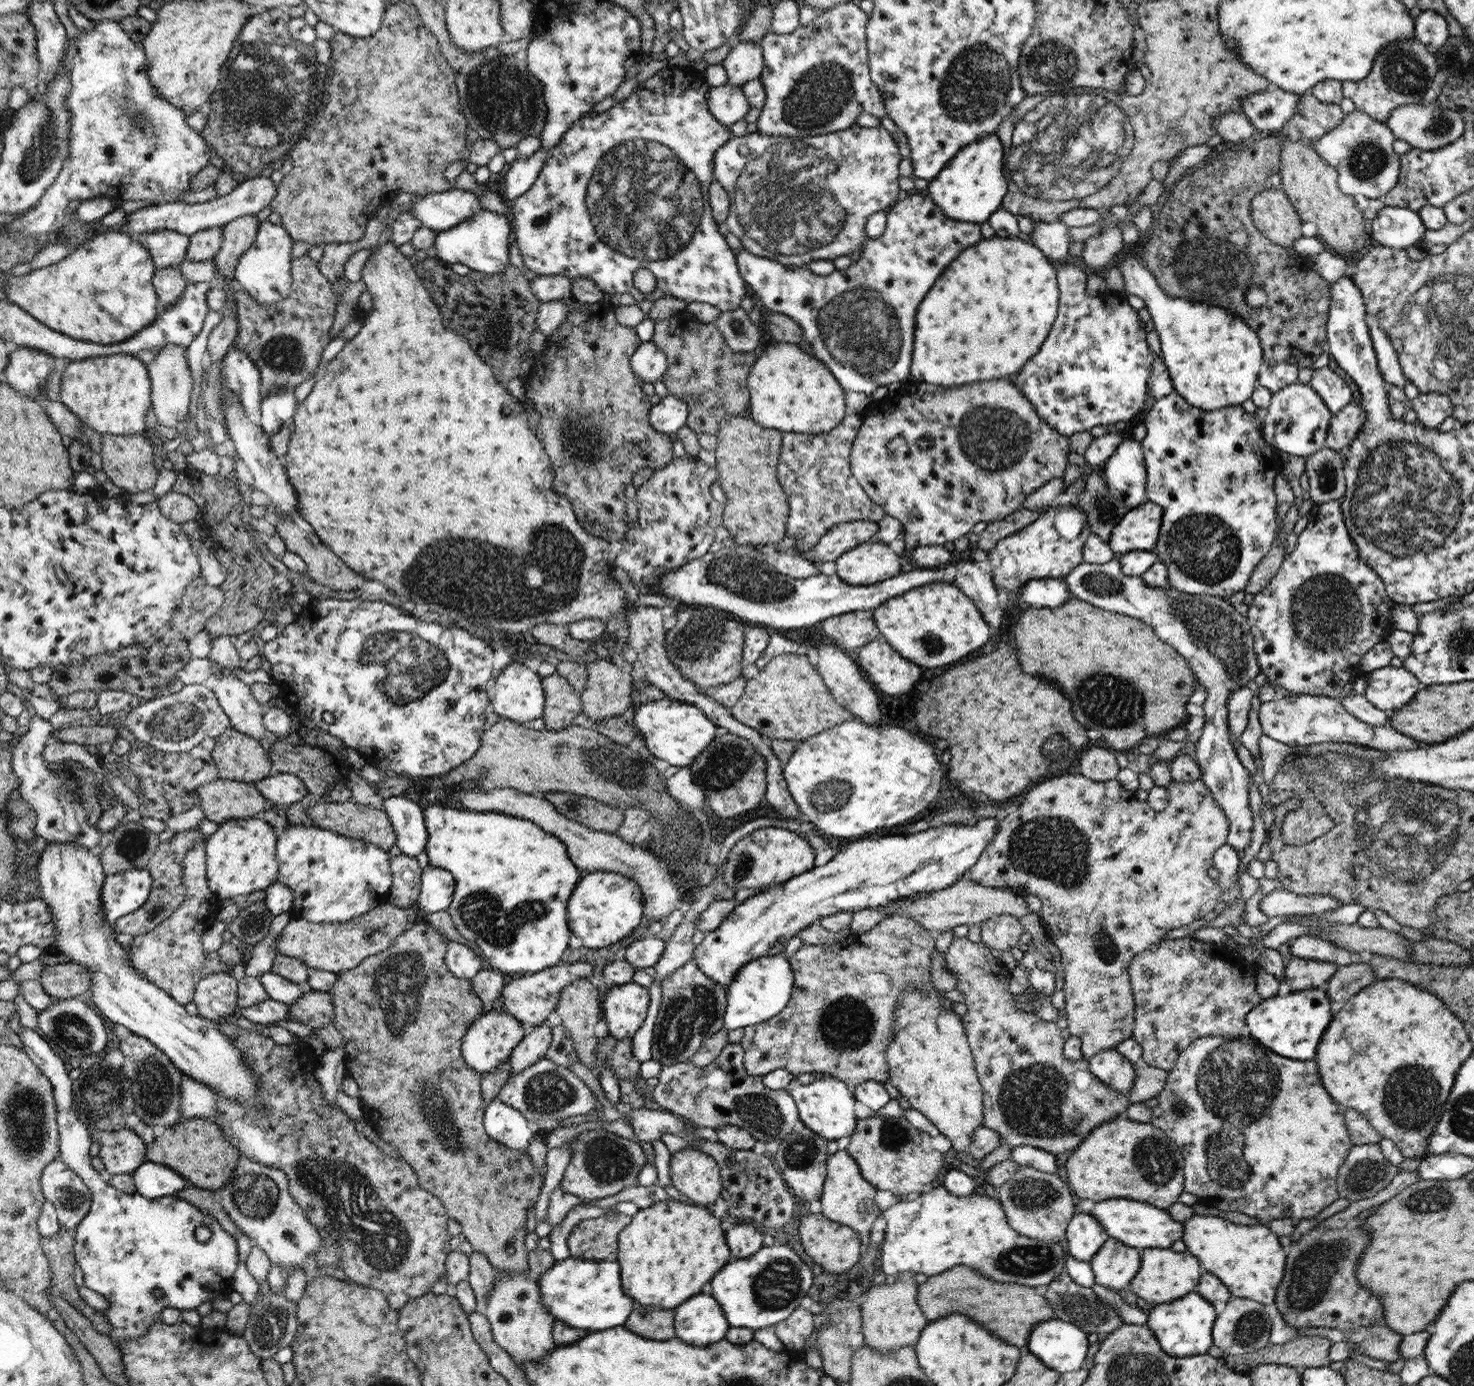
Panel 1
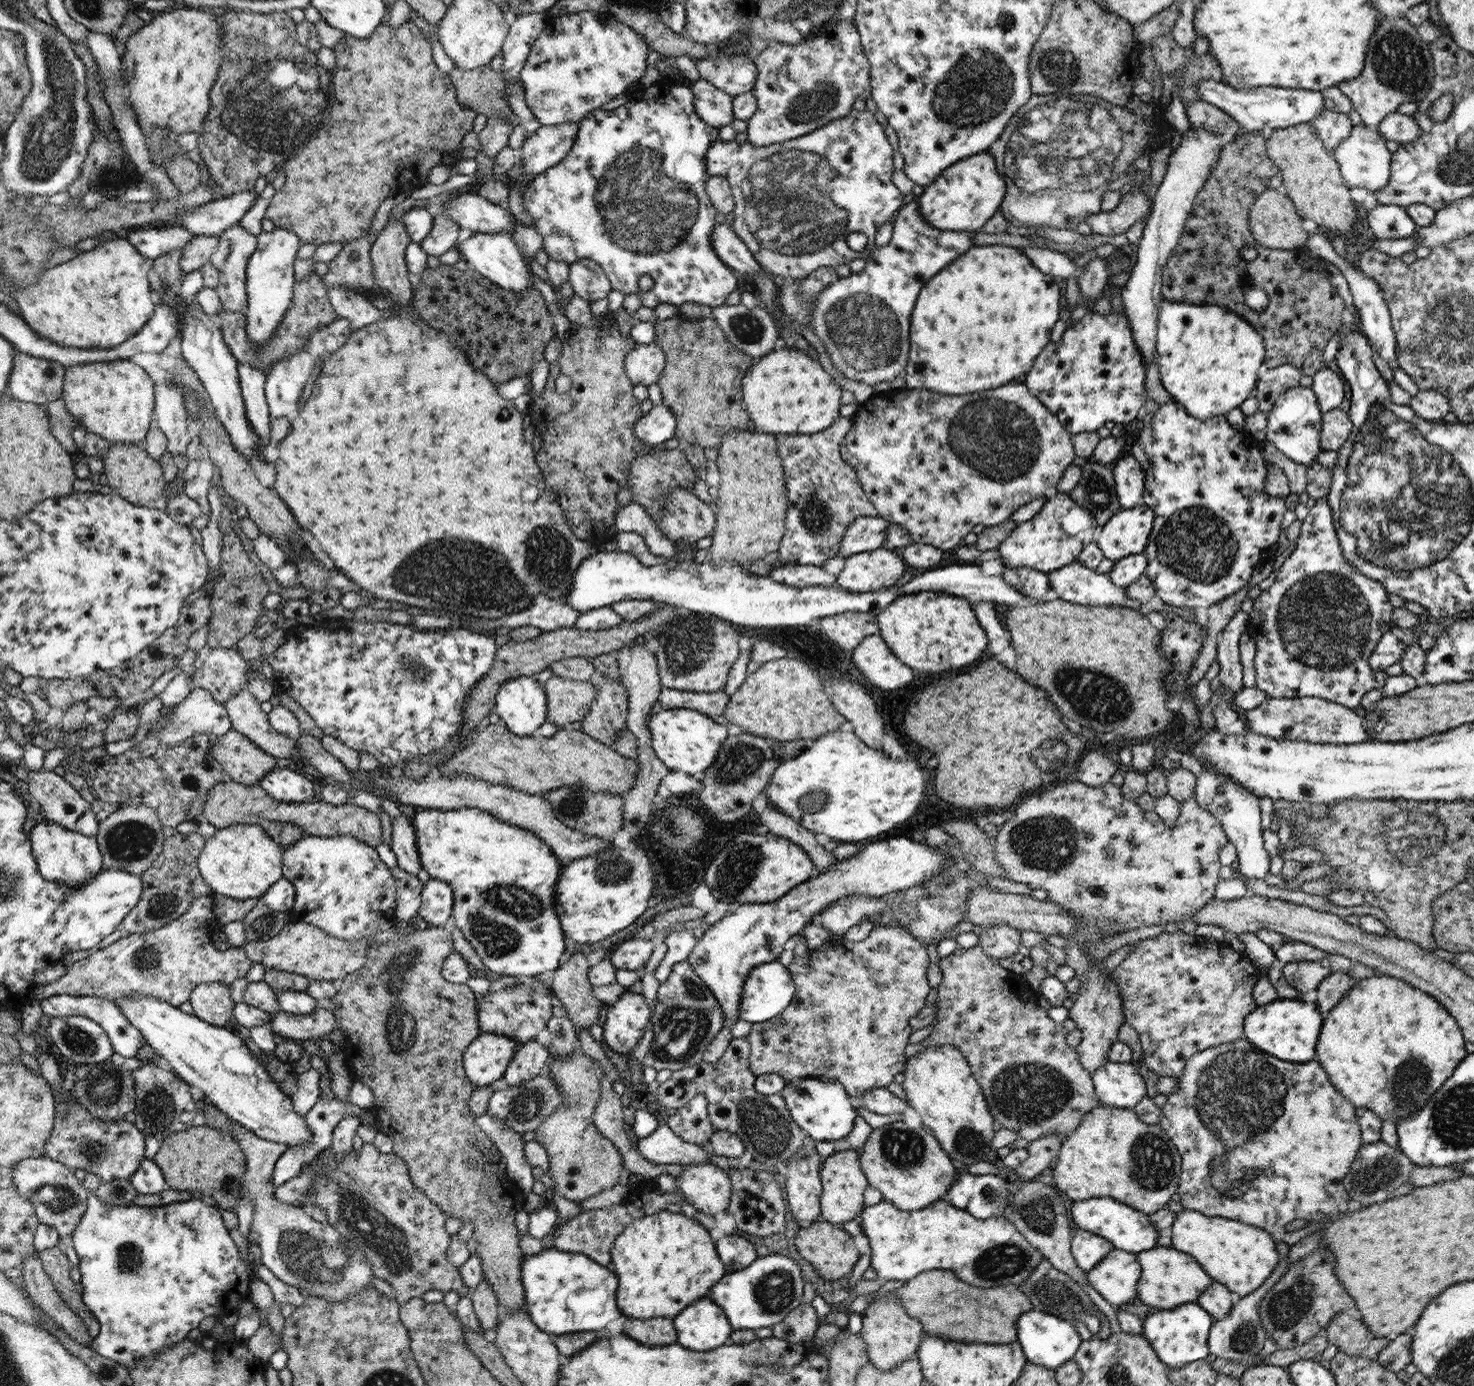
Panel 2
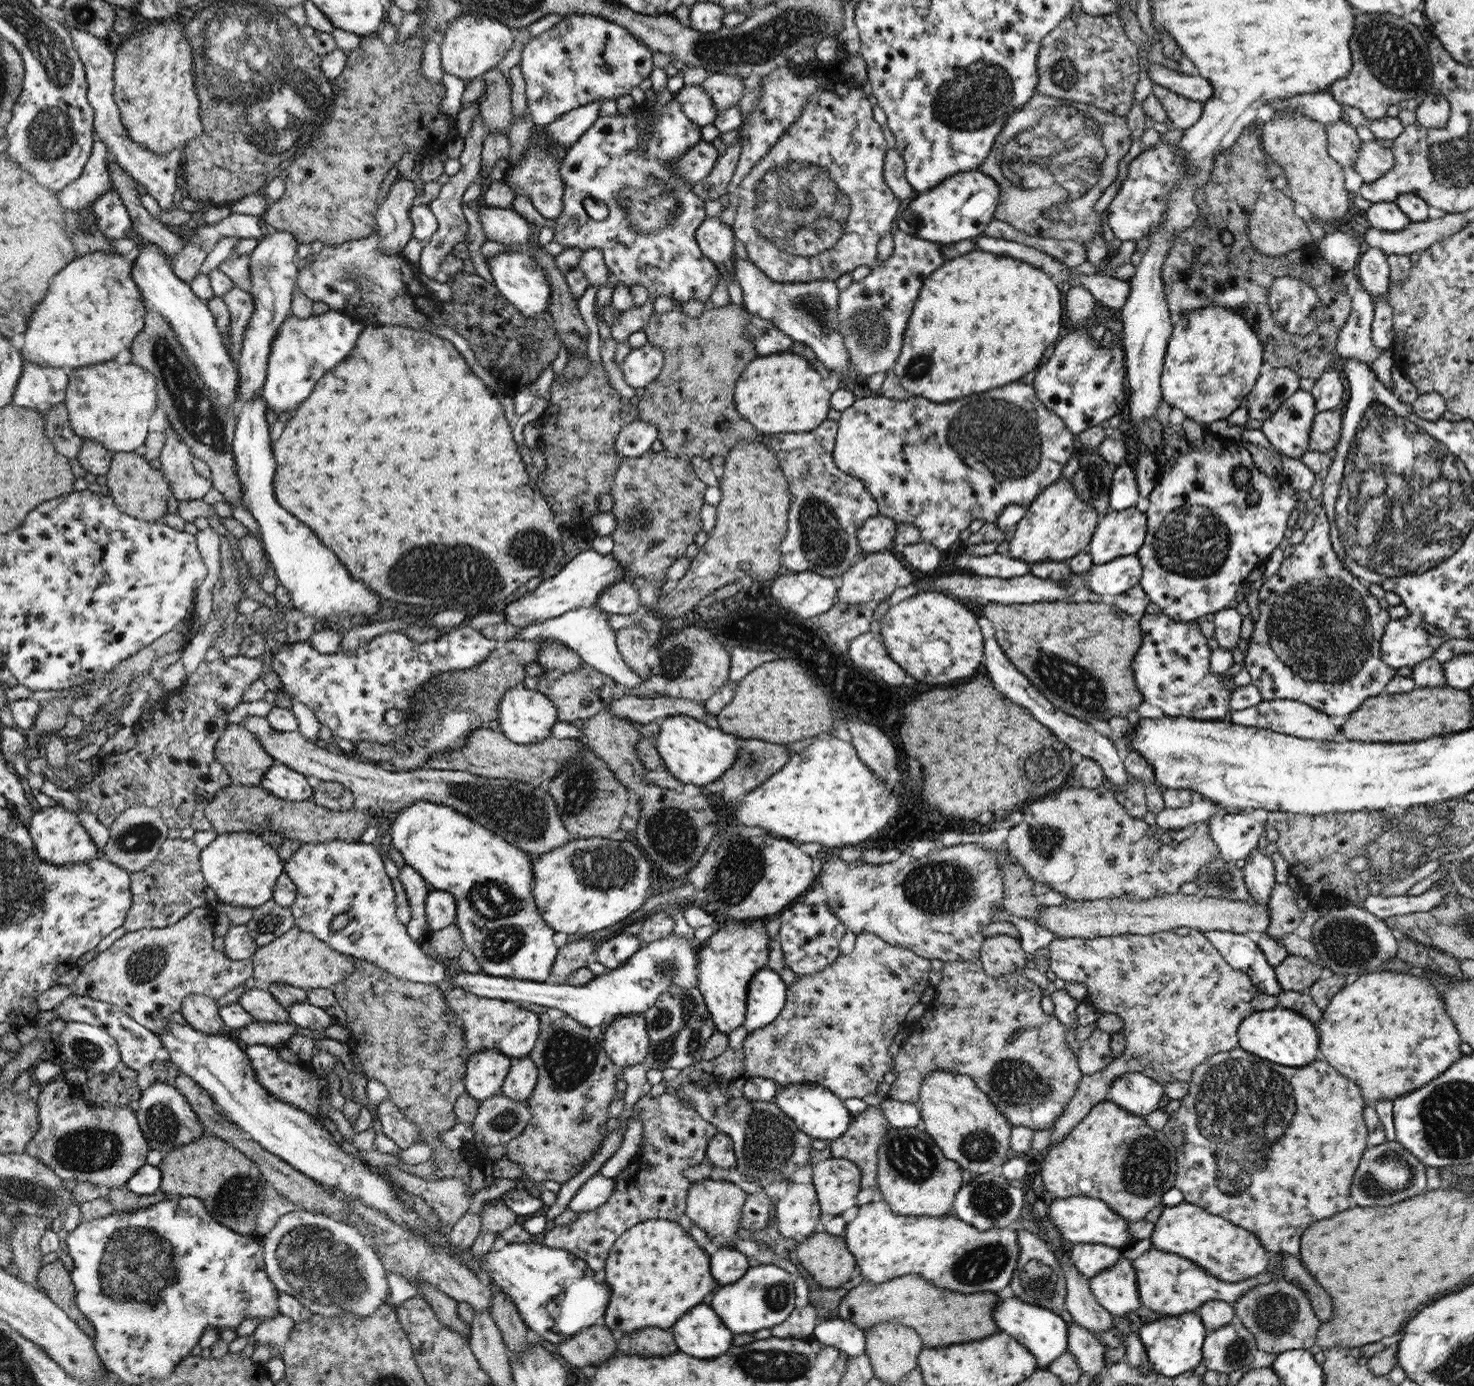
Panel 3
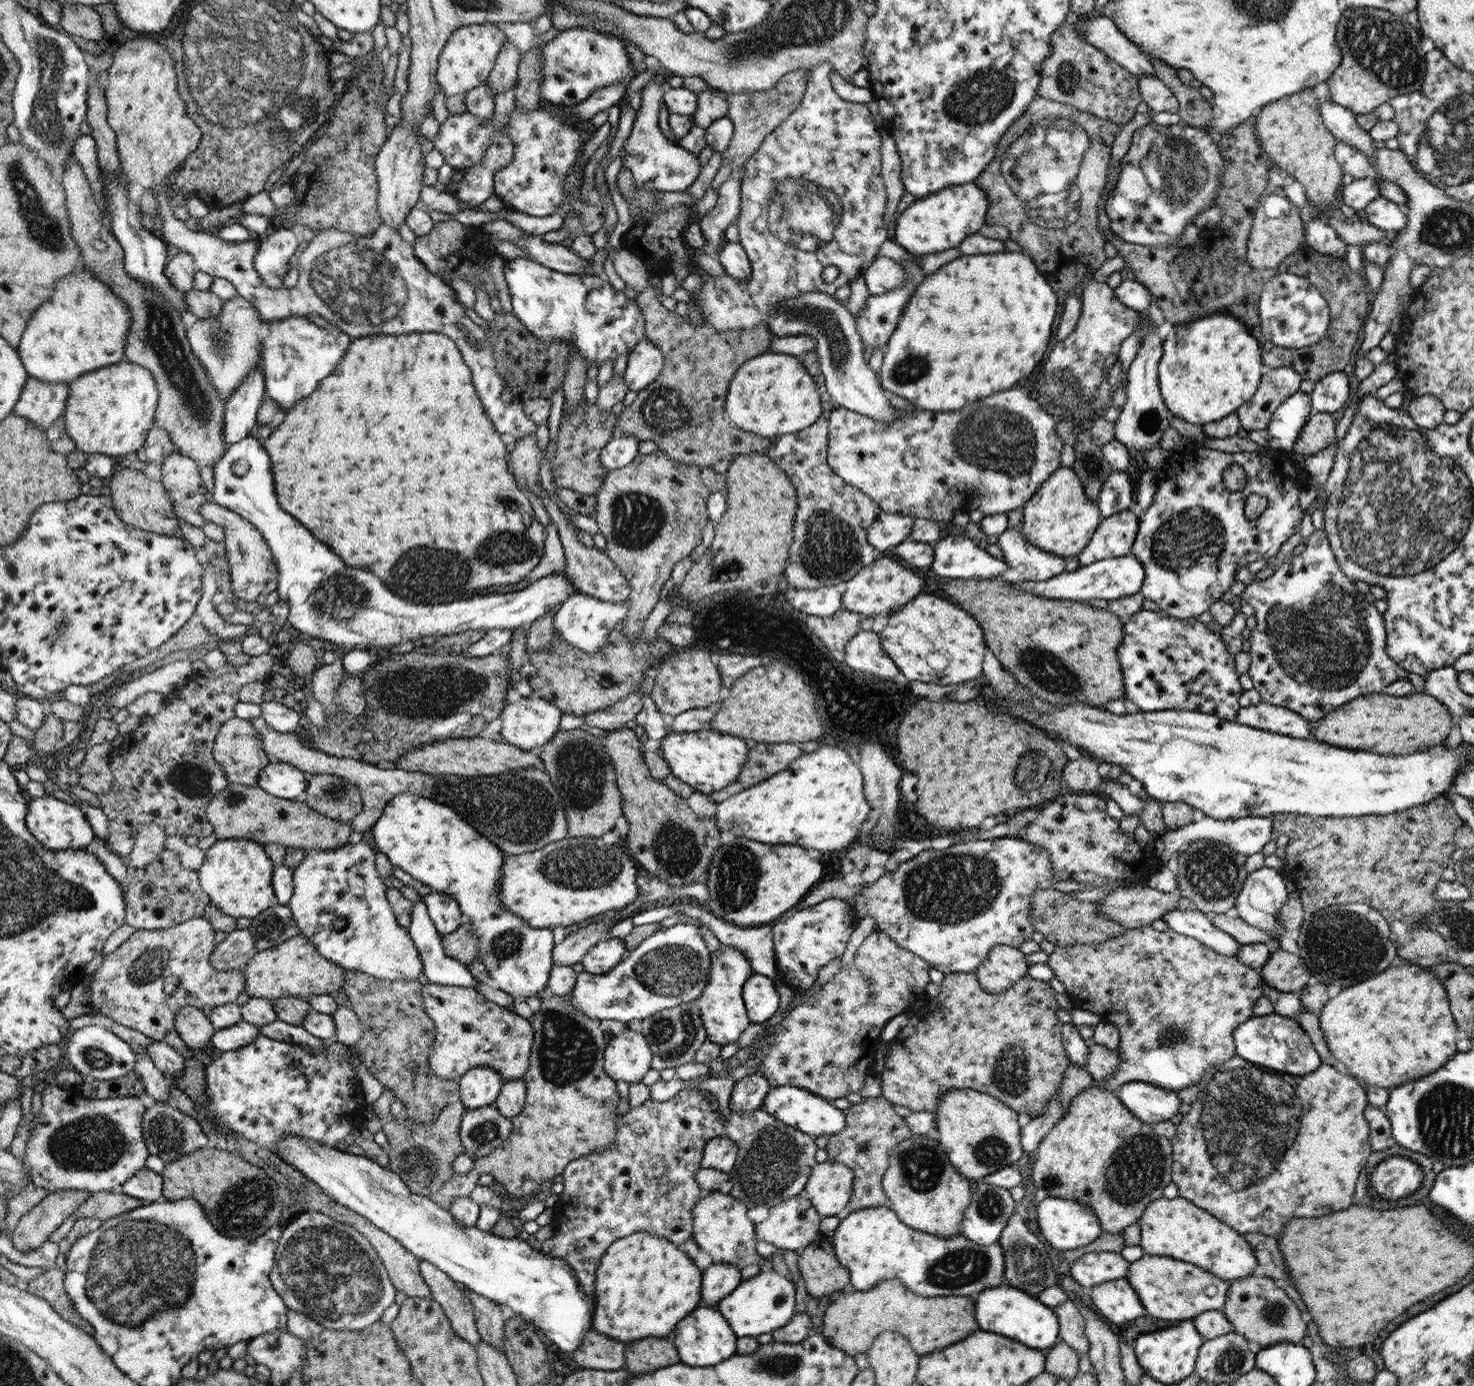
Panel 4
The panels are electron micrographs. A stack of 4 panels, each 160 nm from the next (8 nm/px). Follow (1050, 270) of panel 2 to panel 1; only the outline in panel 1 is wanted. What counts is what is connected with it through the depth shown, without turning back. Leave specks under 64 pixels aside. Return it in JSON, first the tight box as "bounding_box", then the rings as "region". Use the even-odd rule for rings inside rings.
{"bounding_box":[1030,221,1070,263],"region":[[[1035,221],[1036,227],[1030,234],[1034,244],[1053,263],[1065,262],[1070,241],[1069,231],[1064,223]]]}

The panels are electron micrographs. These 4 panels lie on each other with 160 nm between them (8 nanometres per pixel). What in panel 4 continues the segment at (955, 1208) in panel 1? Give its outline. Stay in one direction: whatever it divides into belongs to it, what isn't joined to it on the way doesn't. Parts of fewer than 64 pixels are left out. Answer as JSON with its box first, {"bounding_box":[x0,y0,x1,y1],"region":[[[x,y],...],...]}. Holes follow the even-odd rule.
{"bounding_box":[830,1206,1006,1297],"region":[[[889,1206],[865,1208],[842,1215],[830,1242],[835,1246],[839,1261],[851,1270],[851,1286],[854,1291],[866,1292],[884,1281],[899,1279],[918,1296],[966,1297],[975,1296],[984,1289],[1000,1286],[1002,1279],[1005,1278],[1006,1261],[1004,1261],[1004,1249],[1000,1247],[1000,1242],[982,1246],[967,1240],[962,1234],[950,1238],[936,1237],[904,1224],[895,1209]]]}

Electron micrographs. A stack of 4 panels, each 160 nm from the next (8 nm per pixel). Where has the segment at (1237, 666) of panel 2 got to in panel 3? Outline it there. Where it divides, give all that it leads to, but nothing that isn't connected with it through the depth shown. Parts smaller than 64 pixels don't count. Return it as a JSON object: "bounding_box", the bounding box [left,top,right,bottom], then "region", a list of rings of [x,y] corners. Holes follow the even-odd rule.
{"bounding_box":[1214,606,1248,651],"region":[[[1230,606],[1215,612],[1214,618],[1215,639],[1220,648],[1232,651],[1248,630],[1247,620]]]}

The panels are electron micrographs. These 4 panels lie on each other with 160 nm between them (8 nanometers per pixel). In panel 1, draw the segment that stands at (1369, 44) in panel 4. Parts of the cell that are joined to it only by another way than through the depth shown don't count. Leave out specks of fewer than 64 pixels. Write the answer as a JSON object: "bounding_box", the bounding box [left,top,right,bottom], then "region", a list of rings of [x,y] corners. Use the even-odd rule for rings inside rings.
{"bounding_box":[1341,40,1441,123],"region":[[[1416,40],[1392,42],[1375,56],[1372,72],[1359,81],[1341,81],[1343,96],[1350,98],[1356,110],[1366,113],[1382,123],[1399,106],[1420,103],[1428,92],[1436,73],[1441,70],[1432,50]]]}

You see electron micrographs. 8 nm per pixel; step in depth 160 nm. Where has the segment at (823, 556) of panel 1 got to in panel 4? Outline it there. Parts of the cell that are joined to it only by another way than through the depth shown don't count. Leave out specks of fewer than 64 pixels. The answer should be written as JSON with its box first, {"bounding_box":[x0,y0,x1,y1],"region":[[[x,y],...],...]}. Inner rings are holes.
{"bounding_box":[867,511,915,555],"region":[[[882,511],[867,530],[868,542],[874,549],[881,551],[881,555],[885,555],[885,551],[891,546],[898,547],[910,539],[914,524],[915,519],[912,517]]]}

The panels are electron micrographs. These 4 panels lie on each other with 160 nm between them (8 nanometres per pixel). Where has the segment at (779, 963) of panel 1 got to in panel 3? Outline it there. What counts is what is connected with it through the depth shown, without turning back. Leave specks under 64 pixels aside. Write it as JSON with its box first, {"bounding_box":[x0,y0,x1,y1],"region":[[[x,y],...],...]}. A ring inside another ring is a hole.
{"bounding_box":[743,966,786,1032],"region":[[[768,966],[761,968],[750,980],[743,1026],[748,1032],[766,1027],[779,1018],[786,1004],[786,986],[778,972]]]}

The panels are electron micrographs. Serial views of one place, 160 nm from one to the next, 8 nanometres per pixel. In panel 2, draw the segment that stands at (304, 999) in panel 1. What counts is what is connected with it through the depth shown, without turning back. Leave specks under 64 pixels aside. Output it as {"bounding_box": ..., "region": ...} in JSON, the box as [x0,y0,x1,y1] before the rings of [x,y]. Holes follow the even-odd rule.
{"bounding_box":[270,1007,339,1041],"region":[[[316,1007],[312,1014],[293,1015],[280,1010],[270,1020],[273,1035],[292,1041],[318,1041],[330,1035],[338,1026],[339,1020],[329,1009]]]}

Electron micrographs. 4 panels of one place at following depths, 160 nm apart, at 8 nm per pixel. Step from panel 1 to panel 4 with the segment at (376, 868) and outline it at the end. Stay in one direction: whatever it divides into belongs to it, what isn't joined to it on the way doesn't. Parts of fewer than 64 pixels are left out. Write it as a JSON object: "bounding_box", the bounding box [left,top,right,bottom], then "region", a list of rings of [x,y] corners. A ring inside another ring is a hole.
{"bounding_box":[287,841,424,981],"region":[[[365,841],[330,850],[306,850],[302,862],[294,869],[294,898],[287,905],[292,911],[300,934],[316,944],[318,951],[330,961],[335,961],[346,970],[360,970],[369,976],[383,980],[416,981],[424,972],[421,953],[407,929],[402,928],[386,899],[386,885],[378,877],[374,866],[374,850]],[[343,916],[347,925],[342,930],[334,929],[334,920]]]}

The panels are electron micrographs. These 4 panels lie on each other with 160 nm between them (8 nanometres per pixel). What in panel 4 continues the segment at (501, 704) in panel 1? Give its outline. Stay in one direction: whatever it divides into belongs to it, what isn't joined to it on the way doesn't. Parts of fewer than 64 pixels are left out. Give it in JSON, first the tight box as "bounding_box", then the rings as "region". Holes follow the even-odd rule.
{"bounding_box":[501,697,562,751],"region":[[[522,697],[504,706],[501,735],[508,743],[530,751],[555,738],[562,714],[562,709],[543,697]]]}

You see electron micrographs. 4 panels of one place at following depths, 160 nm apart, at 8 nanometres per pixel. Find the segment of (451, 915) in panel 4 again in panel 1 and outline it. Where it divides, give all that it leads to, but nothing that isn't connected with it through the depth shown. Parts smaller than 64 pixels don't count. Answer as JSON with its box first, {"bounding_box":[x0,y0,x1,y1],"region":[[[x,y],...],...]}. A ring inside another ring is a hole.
{"bounding_box":[415,866,454,915],"region":[[[430,866],[423,868],[421,874],[421,890],[416,901],[415,912],[429,915],[438,911],[446,911],[454,899],[454,878],[448,869]]]}

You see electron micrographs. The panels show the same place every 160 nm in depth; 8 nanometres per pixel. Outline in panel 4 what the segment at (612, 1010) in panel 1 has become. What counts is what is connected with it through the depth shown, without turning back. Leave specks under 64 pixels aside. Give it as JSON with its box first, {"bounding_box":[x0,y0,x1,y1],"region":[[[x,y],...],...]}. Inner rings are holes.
{"bounding_box":[604,1027,654,1084],"region":[[[629,1027],[622,1034],[609,1038],[607,1051],[604,1052],[606,1071],[616,1080],[628,1084],[641,1082],[652,1069],[653,1058],[654,1053],[647,1038]]]}

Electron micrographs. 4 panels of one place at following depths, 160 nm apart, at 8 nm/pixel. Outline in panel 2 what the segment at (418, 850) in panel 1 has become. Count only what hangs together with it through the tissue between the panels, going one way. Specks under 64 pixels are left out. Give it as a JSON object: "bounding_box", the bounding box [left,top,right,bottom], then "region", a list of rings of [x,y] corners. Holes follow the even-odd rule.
{"bounding_box":[391,809,421,876],"region":[[[404,809],[403,814],[392,822],[391,848],[397,858],[397,866],[408,874],[417,876],[421,868],[418,849],[416,848],[416,833],[412,825],[411,811]]]}

